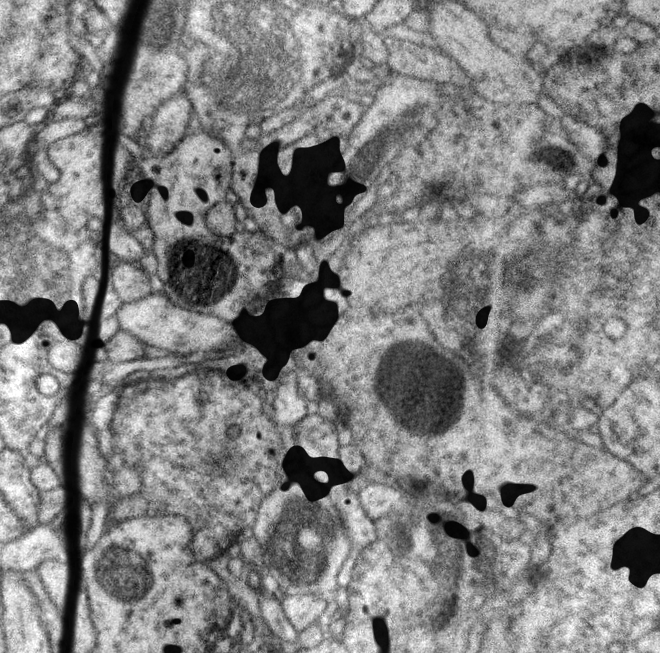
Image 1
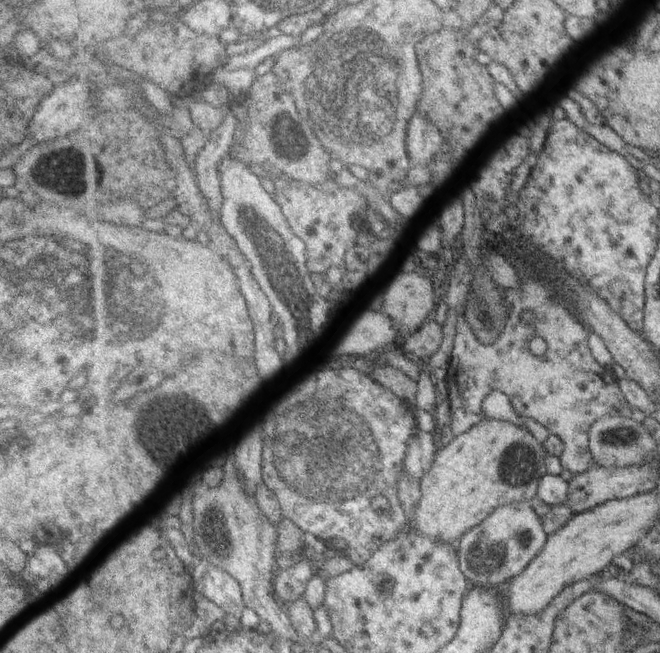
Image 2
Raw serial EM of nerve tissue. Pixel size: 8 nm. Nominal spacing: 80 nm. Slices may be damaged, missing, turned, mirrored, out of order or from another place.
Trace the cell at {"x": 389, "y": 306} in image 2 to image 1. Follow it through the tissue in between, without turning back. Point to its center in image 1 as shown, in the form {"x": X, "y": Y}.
{"x": 129, "y": 284}

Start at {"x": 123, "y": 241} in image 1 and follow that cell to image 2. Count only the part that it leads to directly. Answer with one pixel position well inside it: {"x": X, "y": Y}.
{"x": 450, "y": 216}

